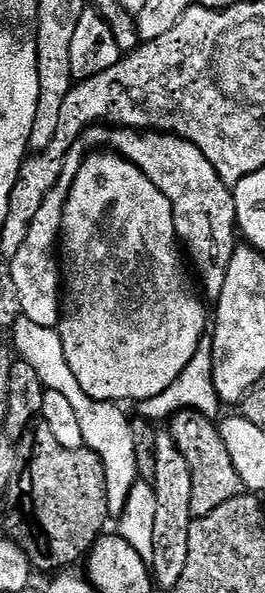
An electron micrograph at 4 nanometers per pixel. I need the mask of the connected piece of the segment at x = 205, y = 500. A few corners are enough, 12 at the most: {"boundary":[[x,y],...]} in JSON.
{"boundary":[[197,412],[171,417],[193,475],[193,517],[245,491],[219,427]]}

